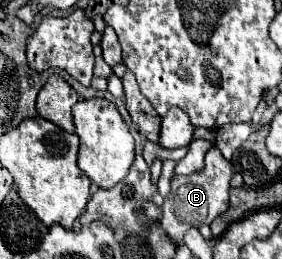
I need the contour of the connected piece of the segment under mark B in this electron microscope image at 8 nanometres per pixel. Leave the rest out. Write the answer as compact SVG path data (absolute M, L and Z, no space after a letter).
M214 146L206 152L204 170L192 176L172 176L170 192L162 206L162 226L172 240L182 242L188 228L198 228L200 224L210 224L228 208L228 190L230 190L232 166L222 158L220 150Z

